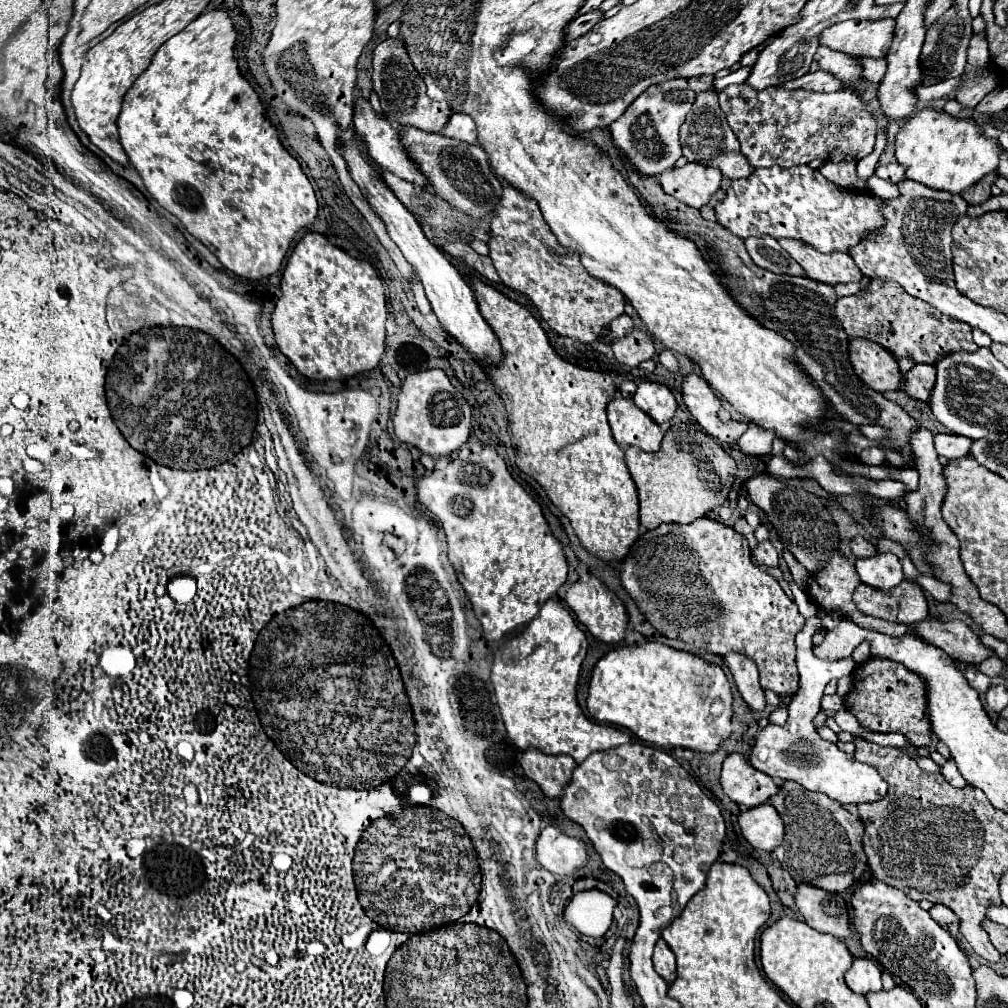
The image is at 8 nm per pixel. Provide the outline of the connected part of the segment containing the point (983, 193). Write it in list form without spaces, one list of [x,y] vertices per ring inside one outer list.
[[[989,174],[987,178],[983,178],[983,182],[977,182],[977,186],[973,186],[967,192],[963,192],[961,196],[965,198],[965,202],[971,204],[971,206],[977,206],[977,204],[983,204],[985,200],[989,200],[991,198],[989,188],[993,184],[993,178],[995,178],[995,174]]]

